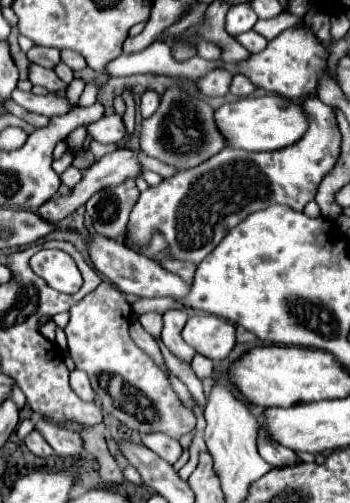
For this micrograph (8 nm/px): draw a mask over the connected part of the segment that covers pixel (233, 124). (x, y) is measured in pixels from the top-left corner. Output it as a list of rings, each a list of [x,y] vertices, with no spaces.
[[[247,96],[235,102],[223,104],[215,110],[215,126],[225,138],[227,148],[239,148],[247,152],[265,152],[265,150],[279,150],[287,144],[299,140],[305,130],[307,122],[299,104],[293,104],[279,96]]]

